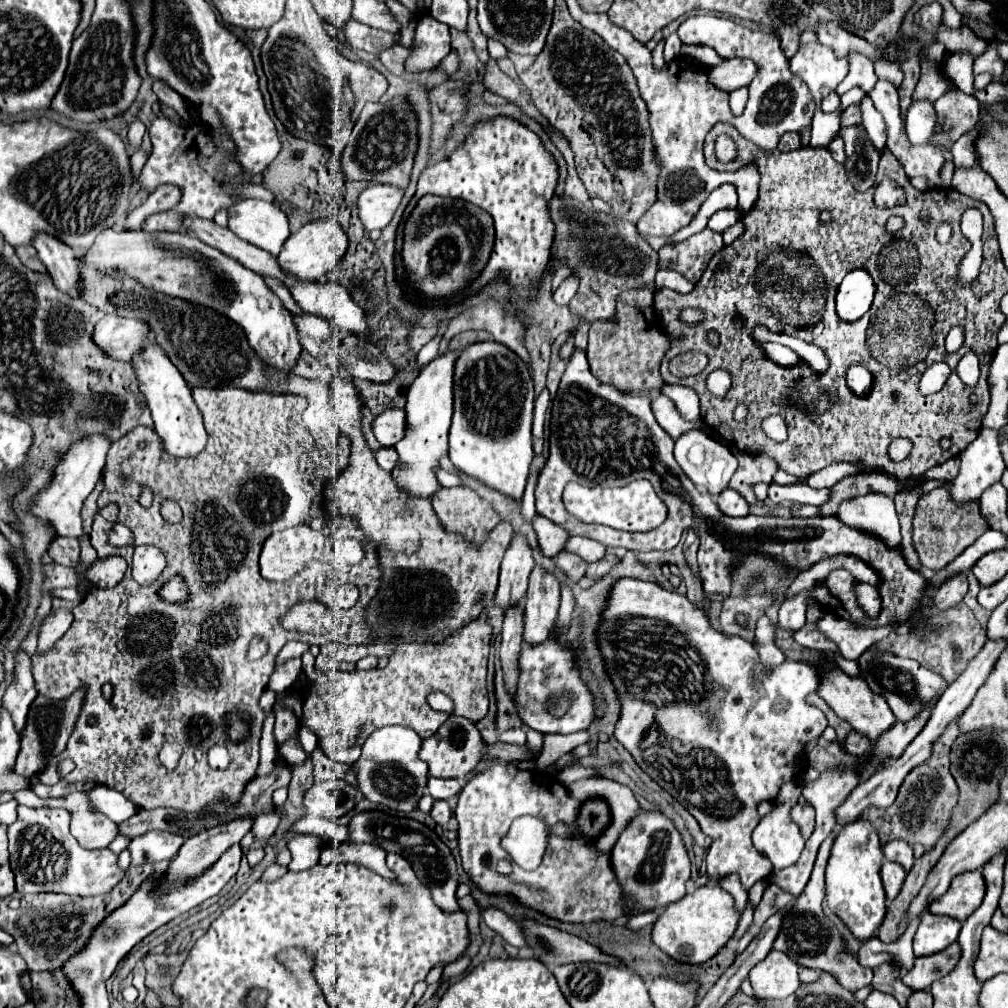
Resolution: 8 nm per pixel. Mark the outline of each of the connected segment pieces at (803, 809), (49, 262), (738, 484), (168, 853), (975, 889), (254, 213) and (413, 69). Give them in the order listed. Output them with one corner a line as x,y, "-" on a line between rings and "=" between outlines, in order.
809,804
793,806
791,808
791,818
799,826
803,840
809,840
809,836
813,834
813,826
815,826
815,812
813,812
813,808
=
45,232
35,234
31,246
37,250
41,262
49,270
55,286
75,298
79,290
79,276
77,276
79,262
73,250
67,244
63,244
59,238
=
731,446
731,452
737,456
739,460
739,468
737,472
733,474
729,486
737,492
741,492
749,504
755,504
757,506
757,498
753,496
751,492
751,484
757,484
757,482
765,482
765,484
771,484
773,482
773,476
777,472
777,464
771,460
771,458
751,458
743,452
739,452
737,448
=
163,830
145,832
133,838
127,846
131,854
131,866
141,866
141,864
173,858
179,852
183,842
185,842
183,836
177,836
171,832
163,832
=
979,870
959,874
953,878
949,890
929,906
929,912
965,922
979,908
983,894
985,882
=
239,200
229,210
229,230
241,240
277,256
289,236
285,212
263,200
=
419,14
415,20
417,26
413,46
409,48
411,54
405,60
405,70
411,74
437,68
441,60
451,52
451,36
447,24
441,24
429,14

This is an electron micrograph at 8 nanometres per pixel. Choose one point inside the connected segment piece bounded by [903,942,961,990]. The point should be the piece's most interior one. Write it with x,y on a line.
927,969

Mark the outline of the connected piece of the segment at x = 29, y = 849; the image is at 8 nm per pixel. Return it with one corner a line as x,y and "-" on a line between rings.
17,808
19,818
9,826
9,862
15,872
17,892
65,892
97,896
109,892
125,874
111,850
83,850
69,834
71,812
65,808

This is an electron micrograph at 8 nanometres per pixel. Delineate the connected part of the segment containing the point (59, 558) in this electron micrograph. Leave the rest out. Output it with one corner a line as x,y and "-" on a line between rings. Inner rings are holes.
57,538
51,548
49,548
49,556
63,566
69,568
79,568
81,566
81,558
79,558
79,550
77,550
77,540
75,538

